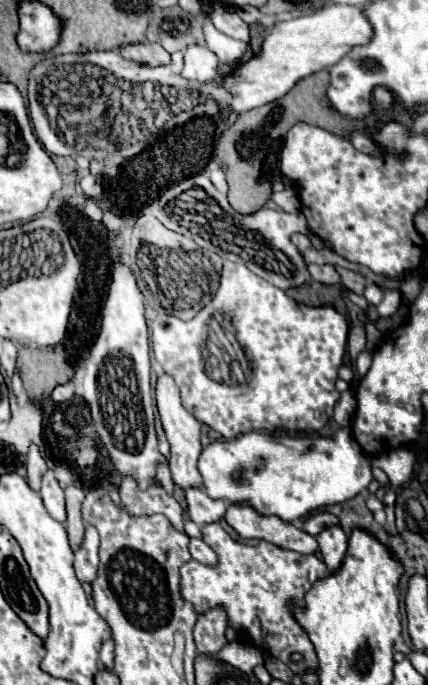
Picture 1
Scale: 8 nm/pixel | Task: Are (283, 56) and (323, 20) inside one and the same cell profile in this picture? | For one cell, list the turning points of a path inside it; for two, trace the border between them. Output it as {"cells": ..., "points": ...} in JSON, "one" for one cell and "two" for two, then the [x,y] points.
{"cells":"one","points":[[295,40]]}

